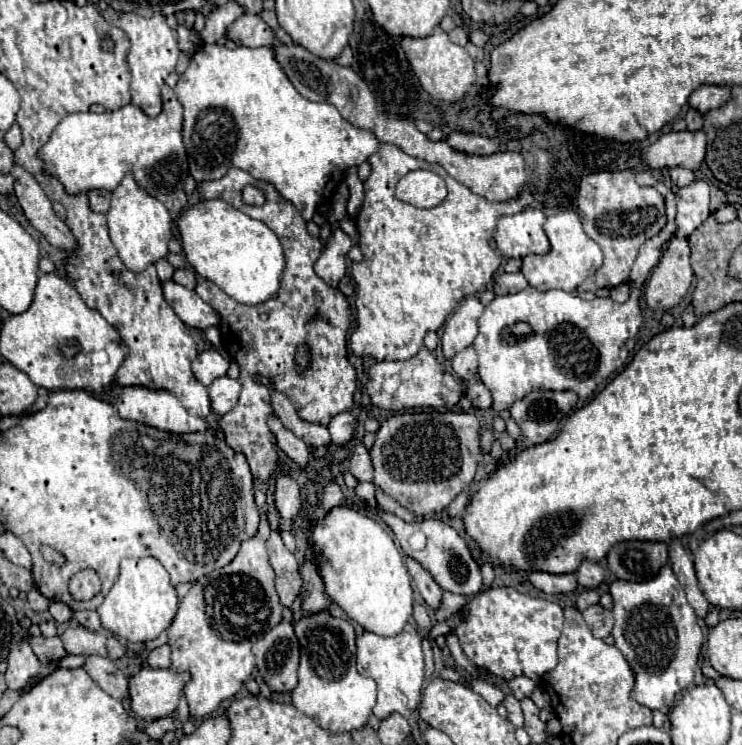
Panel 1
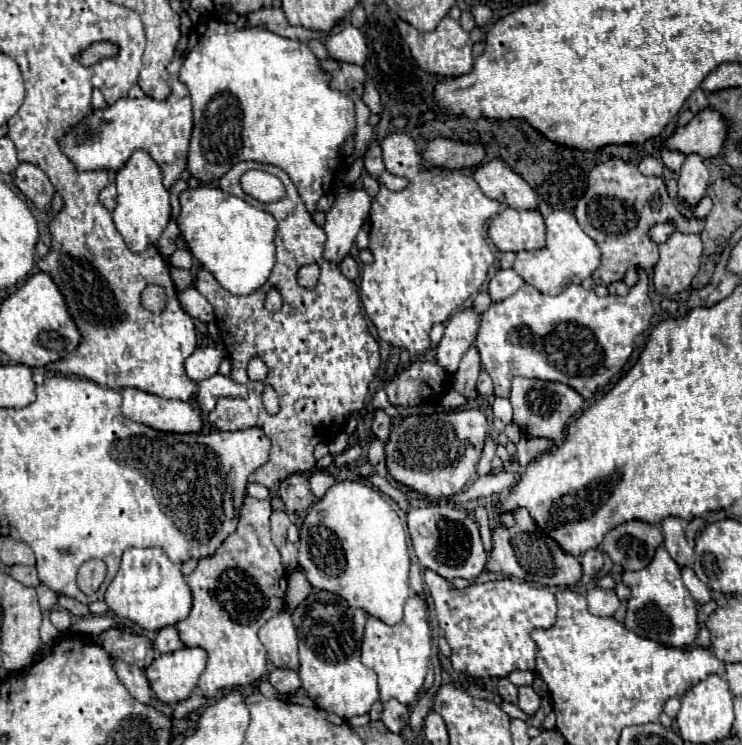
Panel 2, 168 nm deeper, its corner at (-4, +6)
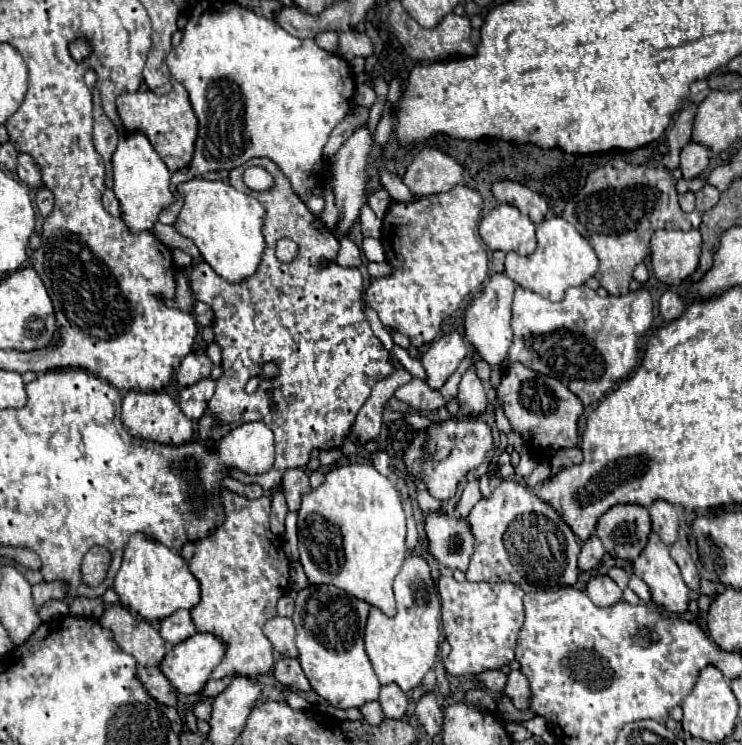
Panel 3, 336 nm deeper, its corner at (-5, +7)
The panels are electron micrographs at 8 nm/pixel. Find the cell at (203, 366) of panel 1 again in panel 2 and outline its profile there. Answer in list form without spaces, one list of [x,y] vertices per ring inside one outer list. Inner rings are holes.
[[[219,343],[215,347],[199,347],[187,361],[185,361],[185,369],[187,369],[187,375],[193,379],[193,381],[203,381],[203,379],[209,379],[213,377],[217,371],[219,371],[219,363],[223,361],[225,357],[225,347]]]

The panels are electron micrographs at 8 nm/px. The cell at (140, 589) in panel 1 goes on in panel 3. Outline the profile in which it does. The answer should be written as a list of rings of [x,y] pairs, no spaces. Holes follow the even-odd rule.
[[[140,532],[130,538],[124,550],[124,560],[116,574],[114,590],[124,606],[136,610],[150,622],[160,622],[178,608],[190,610],[200,600],[200,582],[190,572],[188,562],[178,552],[172,552],[158,540],[152,540]]]

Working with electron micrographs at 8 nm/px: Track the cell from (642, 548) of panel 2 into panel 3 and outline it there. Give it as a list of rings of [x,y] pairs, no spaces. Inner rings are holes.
[[[616,504],[596,524],[596,536],[602,540],[606,552],[630,562],[640,556],[650,530],[648,510],[638,504]]]

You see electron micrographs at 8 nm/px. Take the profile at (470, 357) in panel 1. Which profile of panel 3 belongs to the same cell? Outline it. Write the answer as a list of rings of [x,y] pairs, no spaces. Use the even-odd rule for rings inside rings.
[[[468,368],[460,380],[458,404],[460,404],[460,414],[466,418],[476,418],[486,412],[486,392],[474,368]]]

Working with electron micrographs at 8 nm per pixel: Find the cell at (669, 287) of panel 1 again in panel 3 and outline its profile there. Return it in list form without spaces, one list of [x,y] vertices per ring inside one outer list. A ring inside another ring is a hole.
[[[698,229],[656,230],[650,240],[654,276],[664,284],[680,284],[698,268],[702,236]]]

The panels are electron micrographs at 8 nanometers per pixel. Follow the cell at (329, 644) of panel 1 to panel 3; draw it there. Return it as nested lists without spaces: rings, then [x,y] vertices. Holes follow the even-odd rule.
[[[310,584],[296,596],[296,612],[292,620],[296,626],[296,646],[300,652],[298,658],[300,666],[308,676],[312,690],[318,692],[324,700],[328,700],[336,708],[360,708],[362,704],[366,704],[366,700],[378,700],[380,694],[380,682],[364,650],[364,626],[368,610],[370,610],[368,602],[354,598],[332,584],[320,584],[320,586]]]

